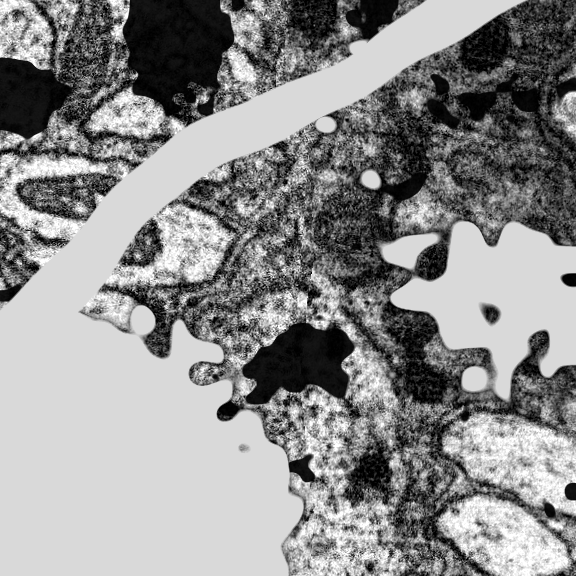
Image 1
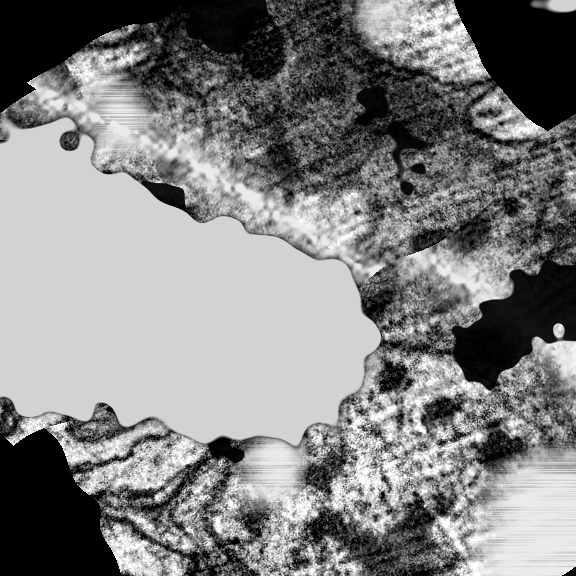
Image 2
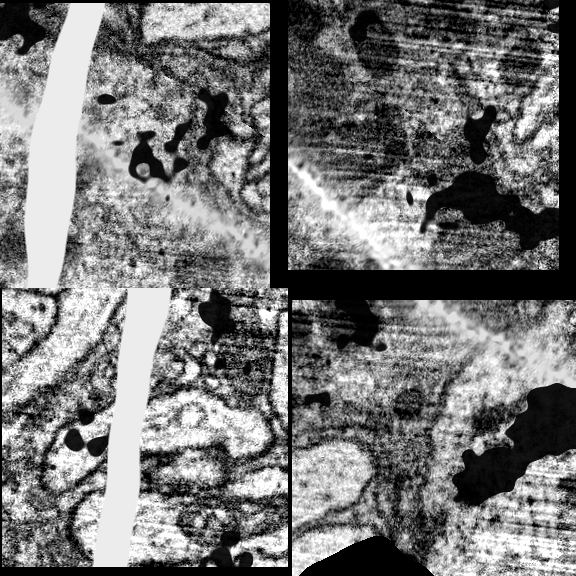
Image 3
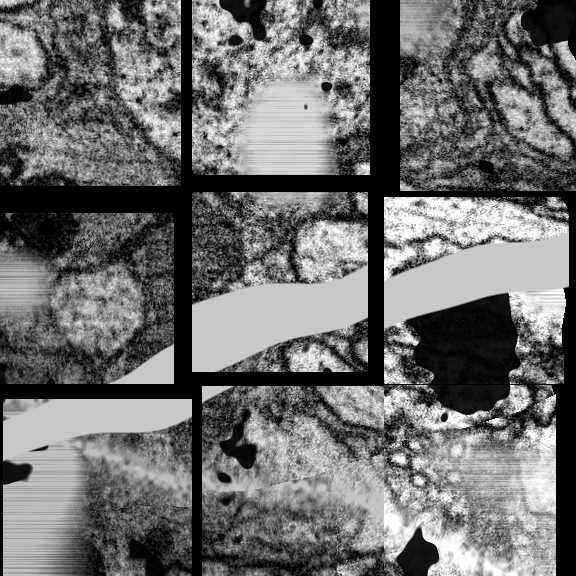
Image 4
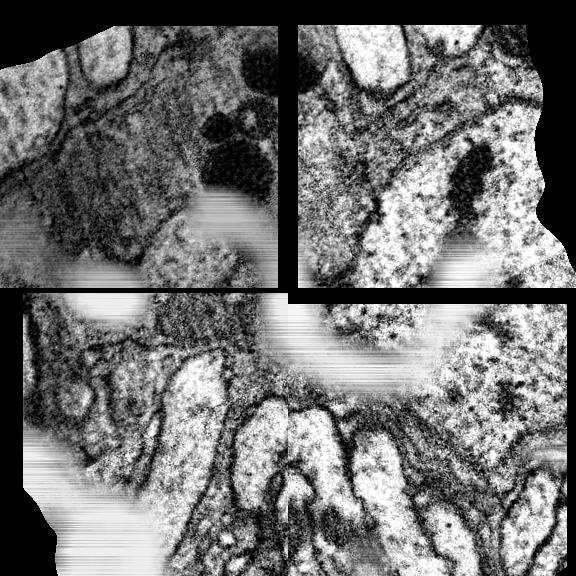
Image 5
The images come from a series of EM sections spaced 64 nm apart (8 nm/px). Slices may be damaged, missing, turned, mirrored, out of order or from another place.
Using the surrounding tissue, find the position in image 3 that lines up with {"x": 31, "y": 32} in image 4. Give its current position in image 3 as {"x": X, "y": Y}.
{"x": 347, "y": 502}

